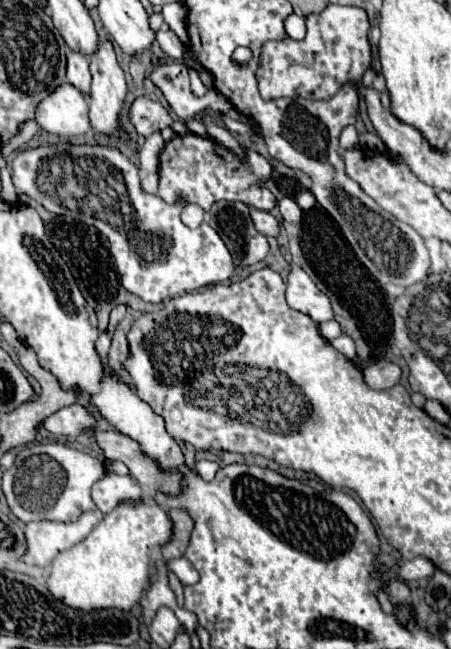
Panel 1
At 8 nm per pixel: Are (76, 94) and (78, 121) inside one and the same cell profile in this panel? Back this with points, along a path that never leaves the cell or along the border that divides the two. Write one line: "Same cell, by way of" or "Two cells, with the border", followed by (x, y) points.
Same cell, by way of (72, 108)

